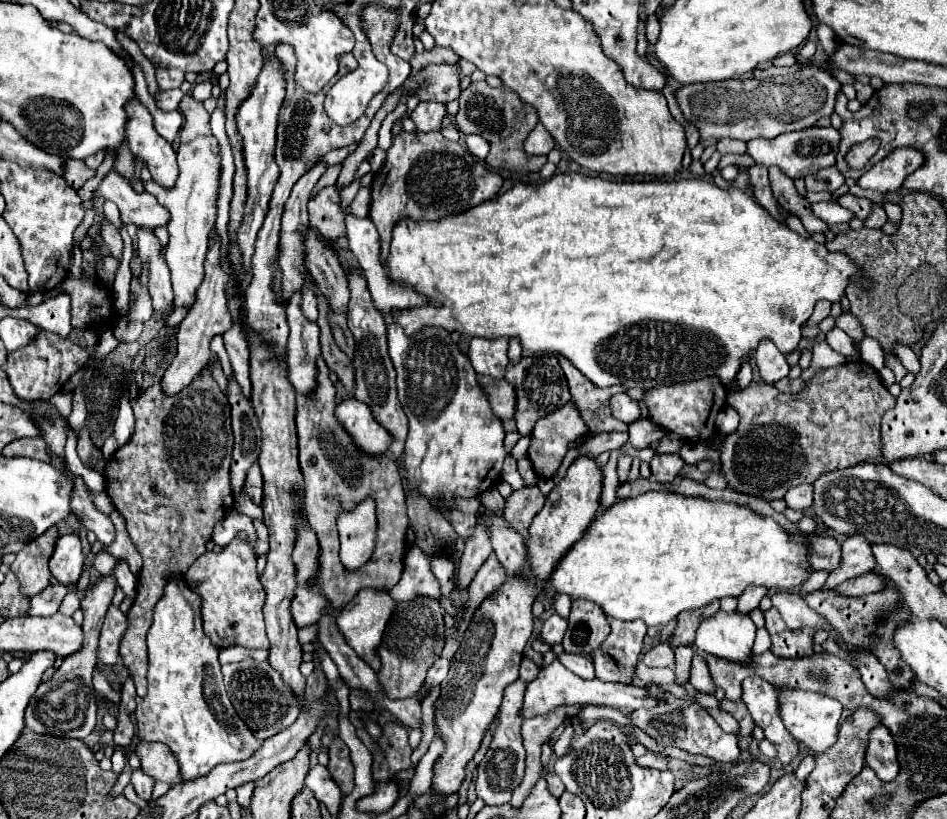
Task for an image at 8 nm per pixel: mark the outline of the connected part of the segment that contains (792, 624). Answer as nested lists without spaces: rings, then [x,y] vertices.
[[[775,590],[773,596],[773,606],[779,610],[779,614],[783,616],[785,624],[793,630],[803,628],[803,626],[821,626],[823,630],[833,630],[823,616],[819,616],[813,608],[807,606],[807,602],[795,594],[795,592],[787,592],[787,590]]]

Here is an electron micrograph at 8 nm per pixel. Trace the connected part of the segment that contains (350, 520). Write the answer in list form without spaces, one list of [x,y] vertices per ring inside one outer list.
[[[365,498],[351,510],[339,510],[337,528],[341,538],[339,558],[347,570],[363,568],[375,550],[377,514],[375,500]]]

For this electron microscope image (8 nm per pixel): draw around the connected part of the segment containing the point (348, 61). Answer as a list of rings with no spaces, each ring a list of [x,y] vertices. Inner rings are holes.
[[[343,54],[343,56],[339,58],[339,72],[337,72],[337,78],[341,78],[341,76],[347,74],[347,72],[353,72],[355,68],[357,68],[355,56],[353,56],[353,54]]]

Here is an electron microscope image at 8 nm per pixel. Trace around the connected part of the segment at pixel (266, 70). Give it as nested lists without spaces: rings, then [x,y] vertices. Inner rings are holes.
[[[271,58],[269,64],[263,66],[257,84],[249,98],[245,98],[243,104],[237,108],[237,132],[241,136],[241,152],[247,168],[247,200],[245,200],[245,212],[241,226],[237,230],[237,246],[241,250],[241,264],[245,270],[245,278],[251,278],[251,258],[255,250],[257,232],[261,228],[261,222],[265,220],[265,210],[269,208],[269,198],[273,192],[273,186],[277,182],[279,168],[275,164],[275,130],[277,130],[277,114],[281,108],[281,102],[285,98],[285,82],[279,70],[279,64],[275,58]]]

